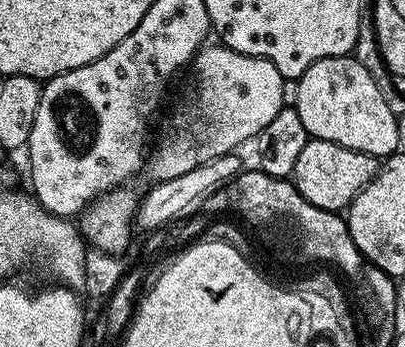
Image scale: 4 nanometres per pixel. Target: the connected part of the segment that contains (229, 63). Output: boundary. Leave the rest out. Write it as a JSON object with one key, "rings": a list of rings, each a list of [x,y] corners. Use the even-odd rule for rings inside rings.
{"rings":[[[207,44],[199,50],[192,63],[192,71],[198,77],[198,87],[194,90],[194,114],[186,114],[162,139],[158,147],[153,147],[148,158],[148,170],[150,166],[151,179],[163,182],[172,180],[176,176],[184,176],[184,172],[192,172],[200,164],[210,162],[221,154],[229,154],[237,151],[237,146],[242,146],[246,141],[257,139],[258,134],[276,117],[276,112],[284,109],[282,97],[286,90],[282,73],[268,60],[241,54],[230,50],[221,44]]]}

